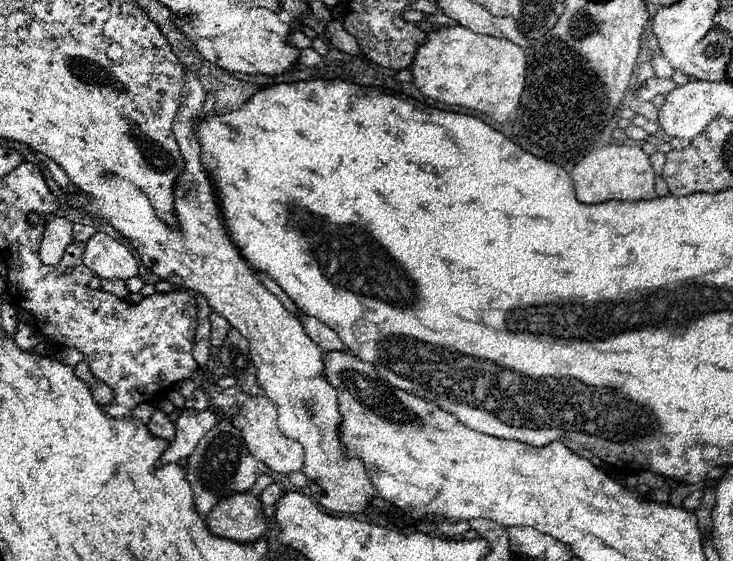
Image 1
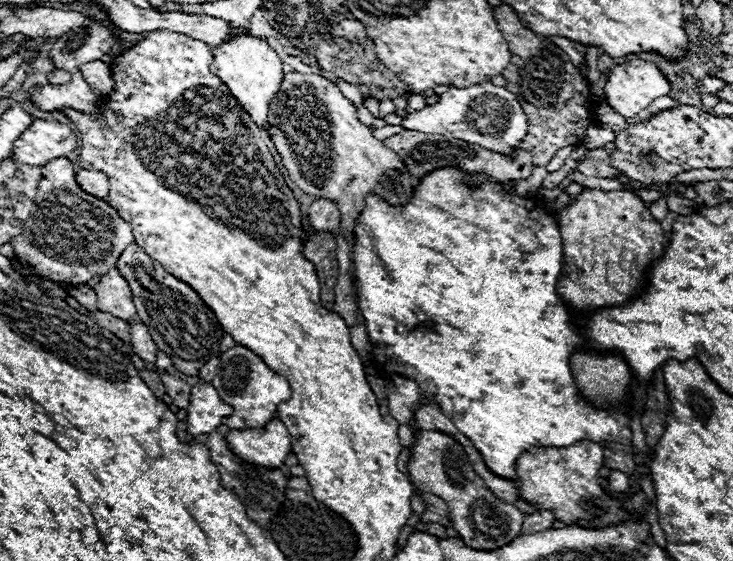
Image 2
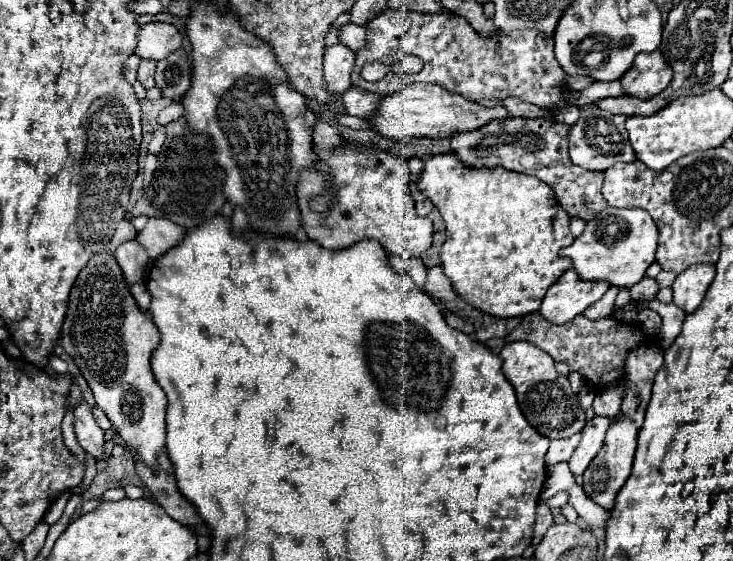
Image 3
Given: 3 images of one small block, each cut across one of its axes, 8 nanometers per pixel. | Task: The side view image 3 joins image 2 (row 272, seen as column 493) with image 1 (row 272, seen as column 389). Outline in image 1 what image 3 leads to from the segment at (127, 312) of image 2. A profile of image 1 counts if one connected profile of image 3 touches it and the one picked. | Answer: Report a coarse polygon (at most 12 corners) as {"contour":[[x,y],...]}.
{"contour":[[104,232],[86,240],[82,262],[100,278],[138,274],[130,250]]}

